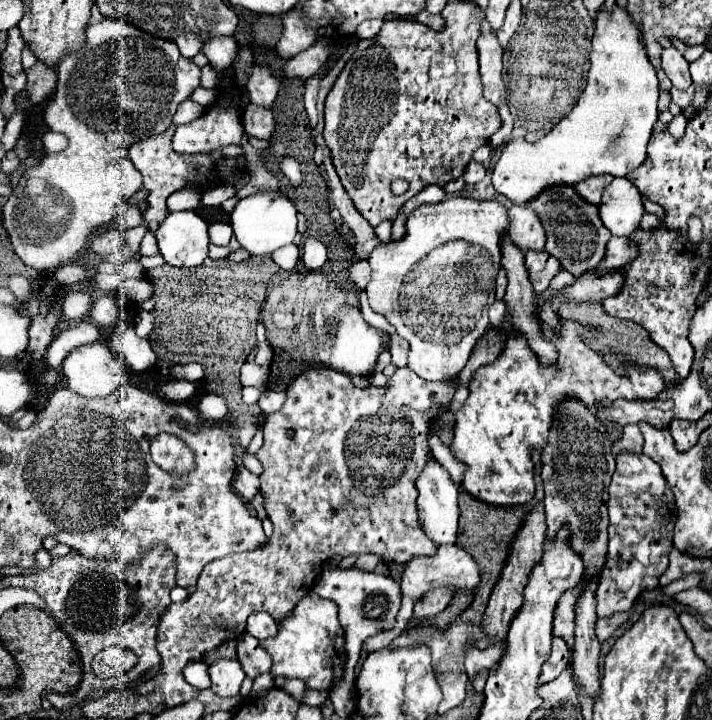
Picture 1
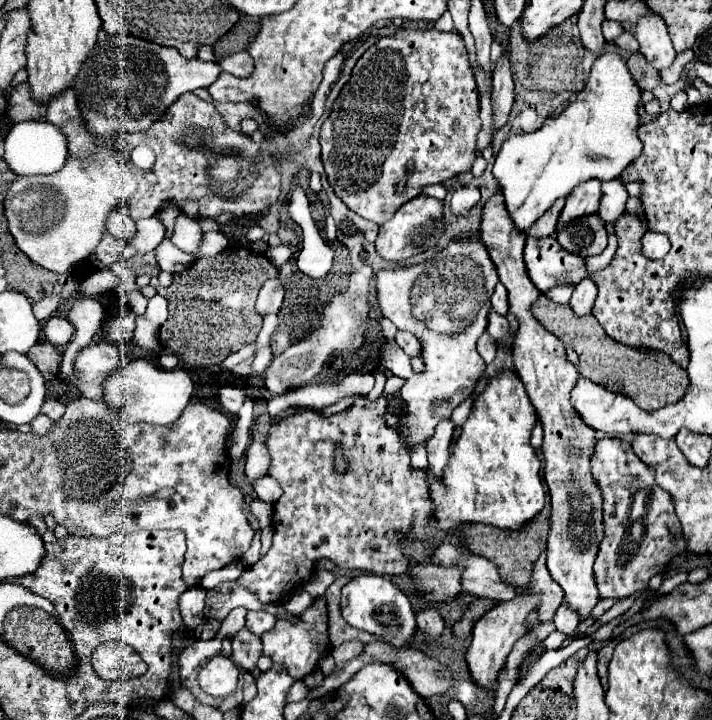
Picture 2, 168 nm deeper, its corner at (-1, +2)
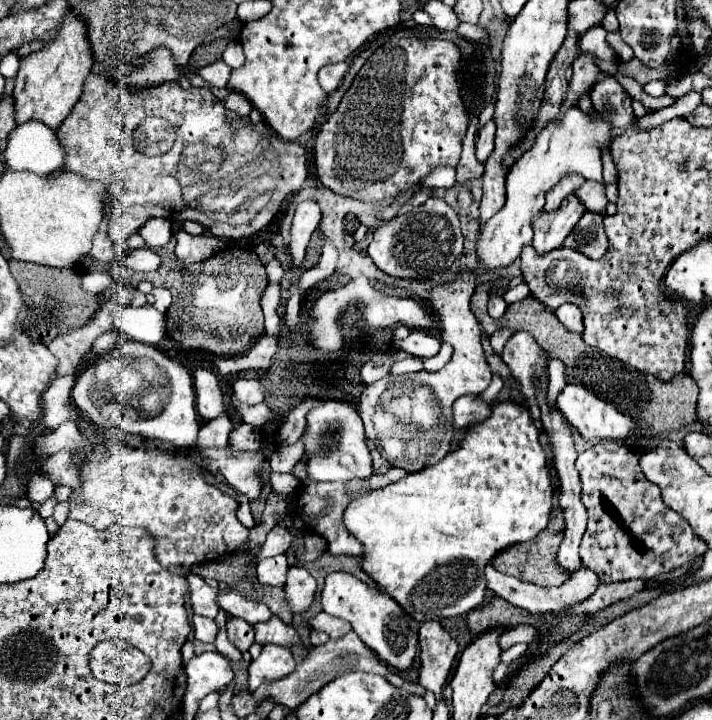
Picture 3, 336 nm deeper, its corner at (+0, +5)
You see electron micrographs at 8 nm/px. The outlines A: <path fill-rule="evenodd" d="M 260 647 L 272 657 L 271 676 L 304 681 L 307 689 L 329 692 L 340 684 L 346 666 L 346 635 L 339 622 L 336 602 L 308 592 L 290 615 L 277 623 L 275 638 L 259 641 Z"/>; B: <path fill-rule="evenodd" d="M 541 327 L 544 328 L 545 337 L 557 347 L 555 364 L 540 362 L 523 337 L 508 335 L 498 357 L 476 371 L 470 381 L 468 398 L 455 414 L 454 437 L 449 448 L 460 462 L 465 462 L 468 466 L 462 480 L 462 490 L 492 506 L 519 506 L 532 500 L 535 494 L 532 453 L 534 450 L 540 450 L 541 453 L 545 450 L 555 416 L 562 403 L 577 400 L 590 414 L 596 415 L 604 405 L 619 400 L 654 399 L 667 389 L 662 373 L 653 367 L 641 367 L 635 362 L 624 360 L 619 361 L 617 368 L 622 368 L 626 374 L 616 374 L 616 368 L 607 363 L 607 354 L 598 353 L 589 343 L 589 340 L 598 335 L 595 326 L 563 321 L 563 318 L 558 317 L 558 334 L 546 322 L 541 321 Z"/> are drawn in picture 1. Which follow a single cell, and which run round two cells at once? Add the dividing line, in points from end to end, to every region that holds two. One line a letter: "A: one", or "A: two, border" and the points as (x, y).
A: one
B: one

